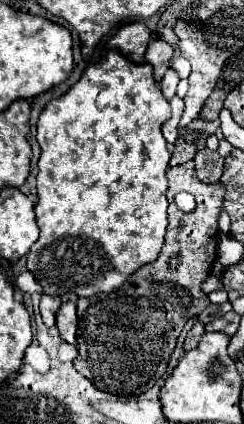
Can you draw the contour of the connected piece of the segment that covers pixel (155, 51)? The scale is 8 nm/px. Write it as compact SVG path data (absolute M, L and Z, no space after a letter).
M151 40L151 42L149 42L145 60L147 60L147 62L153 66L153 70L155 70L155 82L161 82L163 74L171 68L173 54L175 54L175 48L173 48L169 42L165 42L165 40Z

